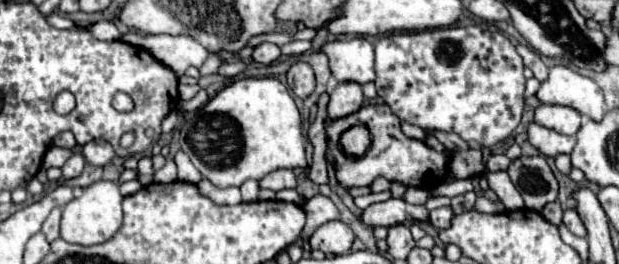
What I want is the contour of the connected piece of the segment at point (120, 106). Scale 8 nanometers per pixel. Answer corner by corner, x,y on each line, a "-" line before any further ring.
117,93
113,100
112,106
118,111
131,111
134,107
132,99
125,93

